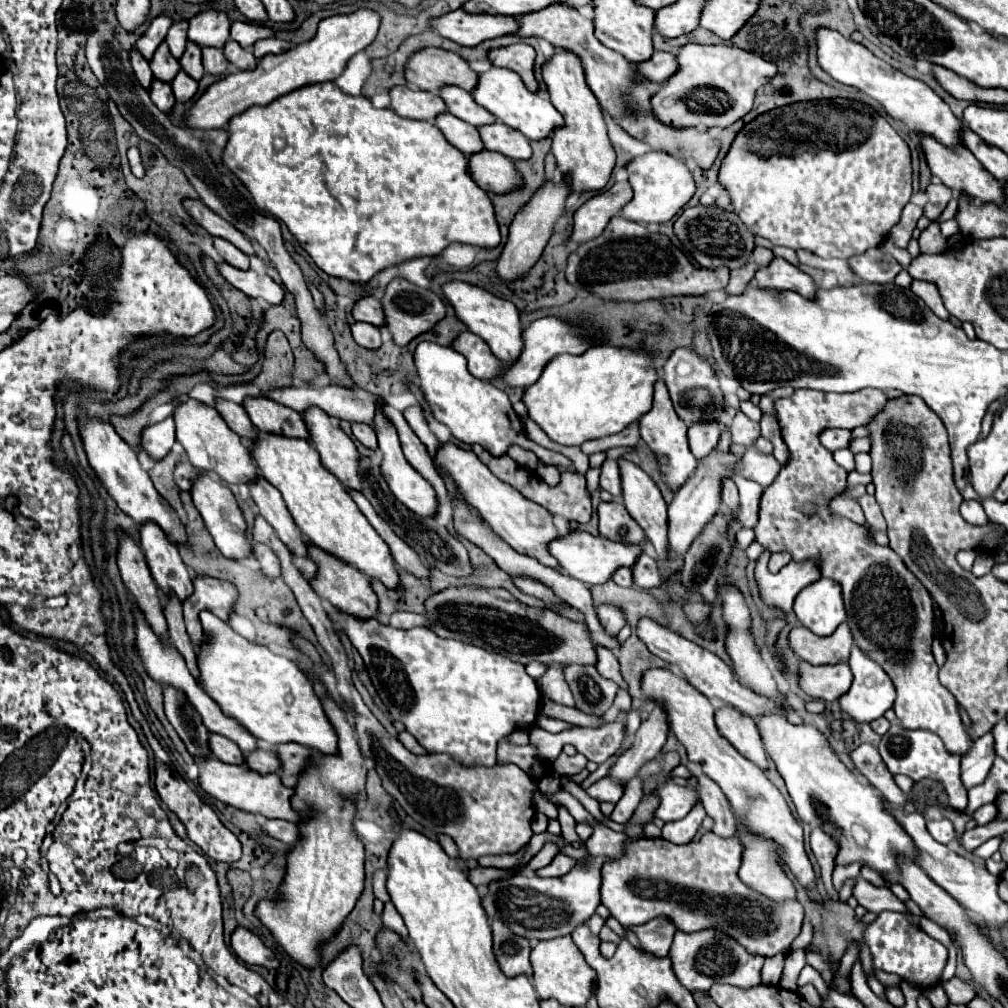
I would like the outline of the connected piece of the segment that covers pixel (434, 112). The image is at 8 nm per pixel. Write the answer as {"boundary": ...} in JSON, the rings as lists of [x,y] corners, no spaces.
{"boundary":[[[411,87],[391,89],[391,105],[397,115],[417,121],[433,121],[437,115],[447,111],[447,105],[439,95],[433,97],[433,93]]]}

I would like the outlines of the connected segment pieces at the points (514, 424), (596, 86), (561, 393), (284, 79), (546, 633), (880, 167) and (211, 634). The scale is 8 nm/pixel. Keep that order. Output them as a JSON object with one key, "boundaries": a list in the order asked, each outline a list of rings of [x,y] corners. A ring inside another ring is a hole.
{"boundaries":[[[[423,341],[415,351],[415,365],[421,379],[421,391],[425,393],[425,399],[431,405],[435,419],[447,425],[453,437],[461,443],[481,445],[493,457],[503,457],[507,455],[511,445],[519,445],[525,451],[533,451],[543,465],[571,465],[571,461],[565,455],[533,443],[525,435],[523,423],[513,411],[503,387],[475,379],[467,369],[467,359],[455,349]]],[[[557,5],[557,7],[547,7],[545,11],[535,11],[533,15],[521,15],[521,33],[523,37],[543,37],[547,39],[553,47],[565,49],[575,53],[581,59],[583,71],[585,71],[585,81],[593,95],[597,97],[601,109],[631,137],[645,141],[653,151],[665,151],[669,155],[677,155],[679,159],[689,159],[693,161],[699,169],[711,169],[713,161],[719,155],[721,141],[711,139],[705,133],[699,133],[697,129],[675,129],[663,125],[653,109],[651,109],[651,97],[655,89],[649,85],[647,79],[639,75],[637,65],[627,61],[621,53],[607,49],[603,43],[597,41],[593,35],[593,21],[583,17],[577,9],[567,7],[567,5]]],[[[599,345],[585,355],[559,355],[547,363],[537,383],[525,389],[523,403],[529,409],[529,417],[547,433],[549,439],[561,445],[581,445],[589,439],[621,433],[629,423],[639,421],[651,409],[653,387],[659,379],[653,355],[647,351],[633,351],[629,347]]],[[[359,9],[357,15],[337,15],[323,19],[319,23],[319,31],[311,41],[305,41],[297,45],[291,51],[285,51],[281,55],[267,55],[259,61],[259,65],[253,71],[237,71],[221,81],[213,83],[193,105],[187,117],[187,123],[193,129],[217,129],[225,127],[231,117],[237,113],[243,113],[247,107],[253,105],[269,105],[271,101],[279,99],[281,95],[287,95],[295,89],[301,89],[311,83],[323,83],[323,81],[335,81],[347,61],[369,47],[377,35],[379,29],[379,15],[369,9]]],[[[449,587],[441,593],[431,595],[427,601],[427,619],[431,621],[433,633],[441,635],[443,639],[455,639],[463,643],[477,645],[485,651],[491,653],[501,653],[517,663],[531,663],[531,661],[541,661],[545,665],[549,663],[561,663],[561,665],[595,665],[597,663],[597,653],[595,653],[595,643],[591,643],[587,625],[579,621],[571,621],[551,609],[539,609],[539,607],[527,607],[513,599],[505,589],[477,589],[477,587]]],[[[831,99],[831,101],[803,101],[803,103],[793,103],[789,107],[773,109],[765,115],[759,115],[755,121],[747,123],[735,137],[731,151],[727,153],[721,171],[719,171],[719,183],[727,189],[735,211],[739,213],[741,221],[749,227],[759,237],[769,239],[773,245],[781,247],[791,247],[791,249],[807,249],[819,257],[839,257],[839,259],[849,259],[853,255],[865,253],[871,247],[879,247],[893,225],[899,223],[903,207],[909,203],[911,197],[911,183],[913,183],[913,169],[911,169],[911,153],[907,143],[901,139],[901,135],[887,123],[885,117],[879,113],[871,111],[873,107],[861,101],[851,101],[851,99]]],[[[207,611],[201,613],[201,623],[209,641],[197,647],[201,671],[199,685],[219,703],[225,715],[231,715],[251,735],[273,747],[281,743],[299,743],[313,747],[323,755],[337,753],[337,733],[323,711],[321,697],[315,693],[311,679],[295,661],[247,641],[225,621]]]]}

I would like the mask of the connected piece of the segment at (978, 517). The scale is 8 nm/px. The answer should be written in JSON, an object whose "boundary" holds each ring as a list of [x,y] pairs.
{"boundary":[[[963,501],[961,503],[961,515],[971,525],[985,525],[987,523],[987,515],[985,515],[979,501]]]}

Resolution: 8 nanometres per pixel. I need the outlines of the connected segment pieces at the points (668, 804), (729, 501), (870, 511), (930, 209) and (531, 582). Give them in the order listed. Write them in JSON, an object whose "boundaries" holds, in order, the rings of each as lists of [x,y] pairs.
{"boundaries":[[[[665,783],[659,789],[659,797],[661,797],[661,805],[657,809],[657,817],[667,821],[679,821],[683,819],[699,801],[697,793],[691,791],[689,787],[679,787],[675,783]]],[[[727,479],[723,483],[723,491],[721,491],[721,499],[723,499],[723,505],[731,511],[735,511],[739,507],[739,493],[737,493],[737,487],[731,479]]],[[[863,495],[863,497],[859,499],[859,505],[863,507],[867,525],[871,525],[873,529],[885,531],[885,519],[883,519],[883,515],[881,515],[881,509],[879,509],[879,503],[875,501],[875,497],[873,497],[873,495]]],[[[931,183],[925,191],[927,195],[927,205],[925,205],[925,217],[929,221],[937,221],[939,215],[943,213],[945,205],[949,203],[949,199],[953,197],[953,191],[949,191],[949,187],[945,187],[943,183]]],[[[523,575],[523,577],[511,577],[513,579],[513,583],[515,583],[515,587],[519,589],[519,591],[523,591],[525,595],[531,595],[531,597],[535,597],[535,599],[541,599],[545,605],[565,605],[555,593],[553,593],[553,589],[551,587],[547,587],[543,581],[539,581],[539,579],[533,579],[533,577],[527,577],[527,575]]]]}

